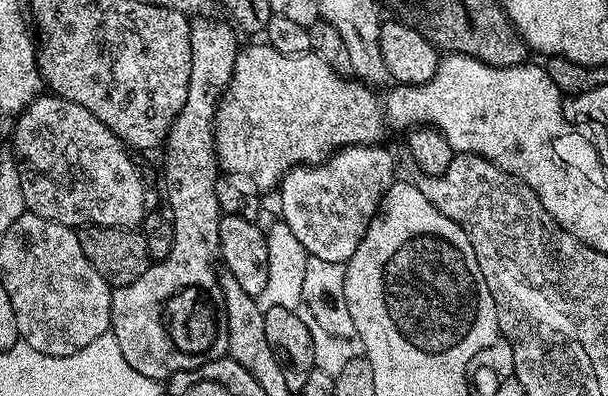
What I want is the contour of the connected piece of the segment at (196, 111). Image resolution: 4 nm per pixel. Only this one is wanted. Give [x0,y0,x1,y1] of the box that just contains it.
[109,16,241,380]

